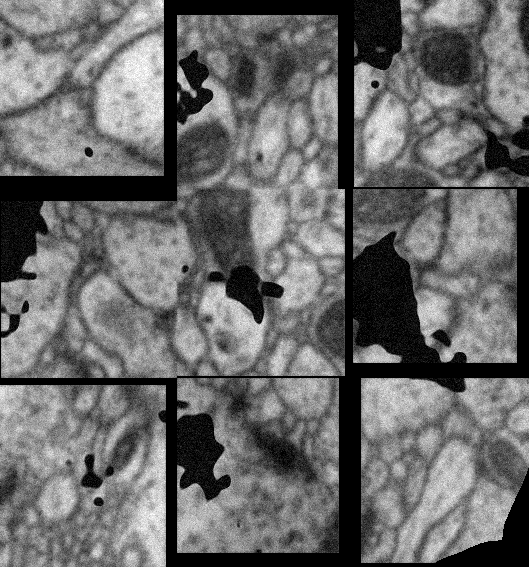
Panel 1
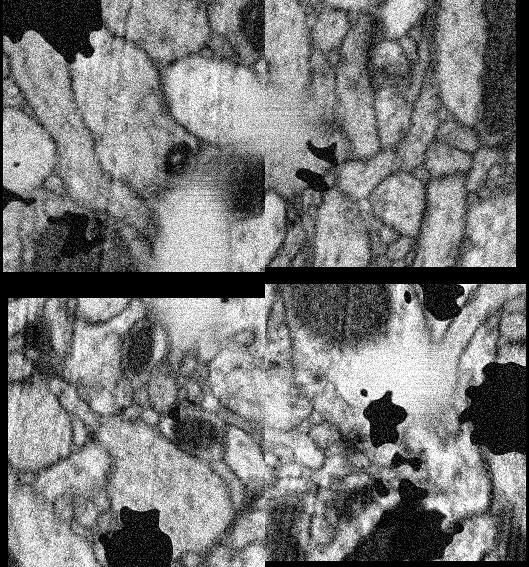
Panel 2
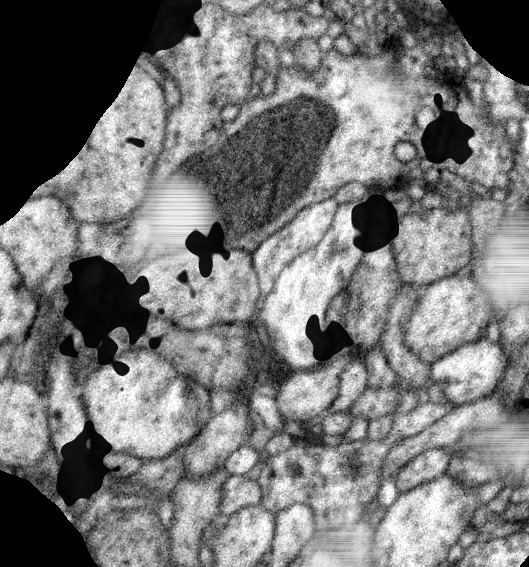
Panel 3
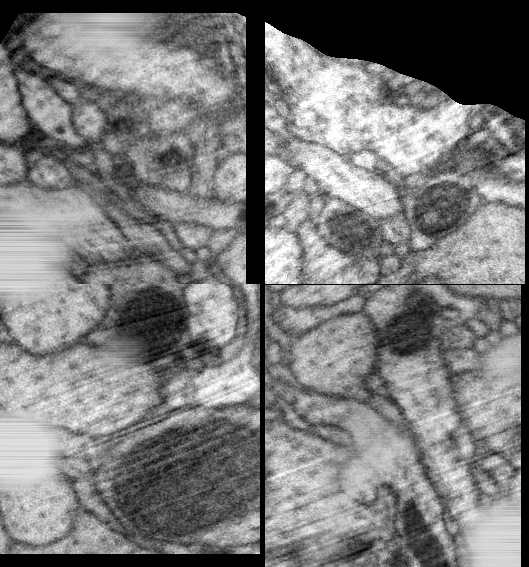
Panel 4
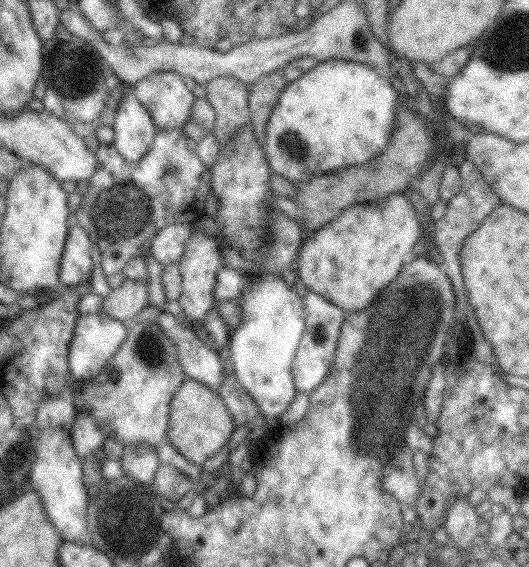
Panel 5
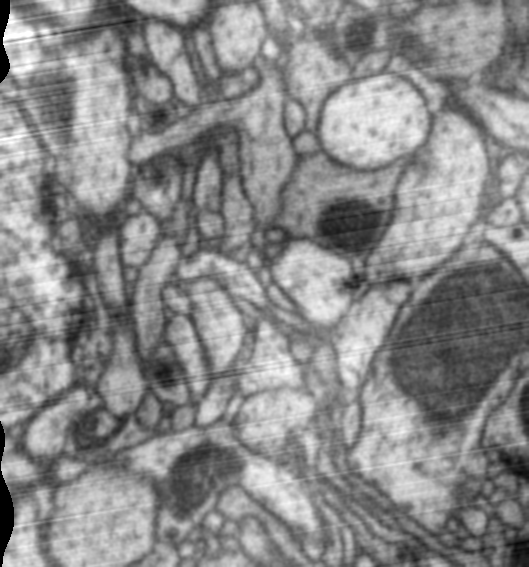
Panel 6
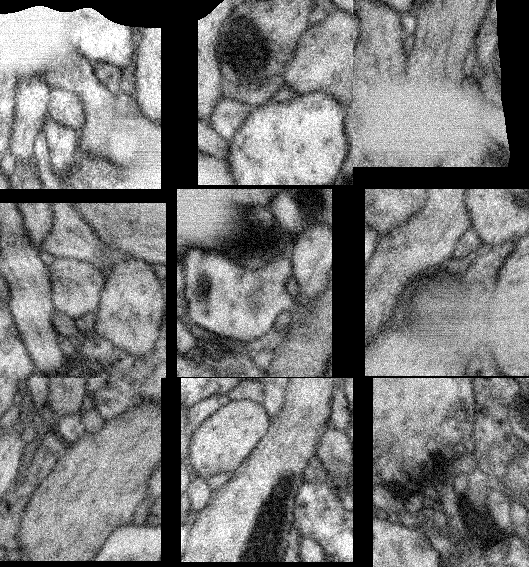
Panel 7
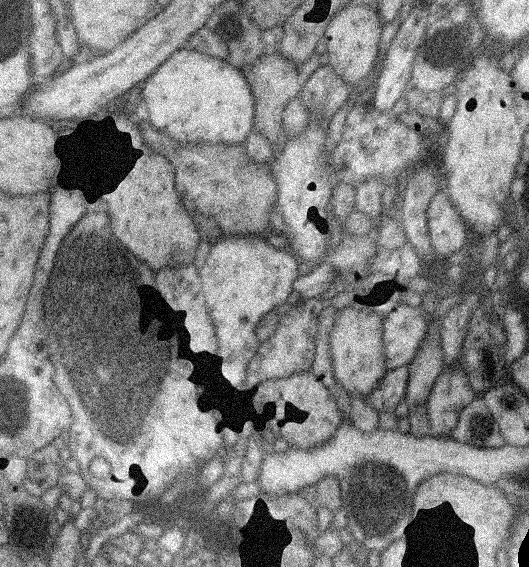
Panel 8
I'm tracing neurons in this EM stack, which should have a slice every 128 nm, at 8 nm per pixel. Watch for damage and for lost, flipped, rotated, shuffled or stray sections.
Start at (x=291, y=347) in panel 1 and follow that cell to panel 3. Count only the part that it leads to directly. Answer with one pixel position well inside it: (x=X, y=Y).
(x=413, y=370)

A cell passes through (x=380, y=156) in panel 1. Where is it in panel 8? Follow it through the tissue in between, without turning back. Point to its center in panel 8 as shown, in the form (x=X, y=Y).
(x=398, y=65)

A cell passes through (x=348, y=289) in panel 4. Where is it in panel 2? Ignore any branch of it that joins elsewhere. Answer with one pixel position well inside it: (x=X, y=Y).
(x=59, y=322)

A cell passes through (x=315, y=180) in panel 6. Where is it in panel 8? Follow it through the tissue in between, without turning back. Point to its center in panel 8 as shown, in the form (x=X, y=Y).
(x=226, y=193)

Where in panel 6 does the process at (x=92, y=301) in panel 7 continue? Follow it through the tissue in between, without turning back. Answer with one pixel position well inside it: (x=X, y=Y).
(x=138, y=235)

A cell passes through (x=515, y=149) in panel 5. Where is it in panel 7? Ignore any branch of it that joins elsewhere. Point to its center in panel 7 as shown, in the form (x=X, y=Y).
(x=506, y=196)

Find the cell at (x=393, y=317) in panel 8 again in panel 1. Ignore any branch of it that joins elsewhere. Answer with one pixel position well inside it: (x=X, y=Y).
(x=424, y=316)

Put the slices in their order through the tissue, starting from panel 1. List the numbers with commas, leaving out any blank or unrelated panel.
1, 5, 3, 8, 6, 4, 2, 7

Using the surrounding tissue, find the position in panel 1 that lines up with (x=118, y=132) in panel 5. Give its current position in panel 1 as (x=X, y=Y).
(x=401, y=111)

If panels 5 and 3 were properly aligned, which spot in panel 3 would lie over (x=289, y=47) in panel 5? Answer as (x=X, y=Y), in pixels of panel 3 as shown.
(x=125, y=488)

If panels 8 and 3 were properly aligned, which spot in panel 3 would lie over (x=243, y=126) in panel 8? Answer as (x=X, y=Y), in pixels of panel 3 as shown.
(x=197, y=422)

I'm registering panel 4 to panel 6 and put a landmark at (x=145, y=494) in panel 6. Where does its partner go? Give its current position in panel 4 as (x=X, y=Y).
(x=483, y=275)

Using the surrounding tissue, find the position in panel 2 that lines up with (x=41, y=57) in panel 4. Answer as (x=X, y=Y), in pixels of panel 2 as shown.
(x=450, y=5)

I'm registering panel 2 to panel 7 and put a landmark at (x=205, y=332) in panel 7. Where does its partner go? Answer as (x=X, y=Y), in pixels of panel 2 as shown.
(x=28, y=302)

